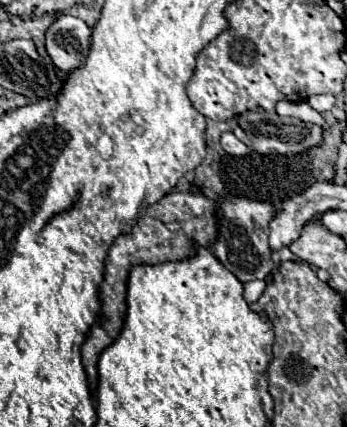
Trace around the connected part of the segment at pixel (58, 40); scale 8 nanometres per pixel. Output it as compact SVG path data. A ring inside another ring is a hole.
M59 16L47 30L45 48L53 64L69 72L85 62L91 28L75 16Z

